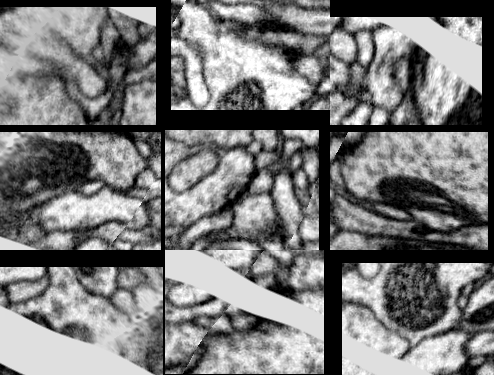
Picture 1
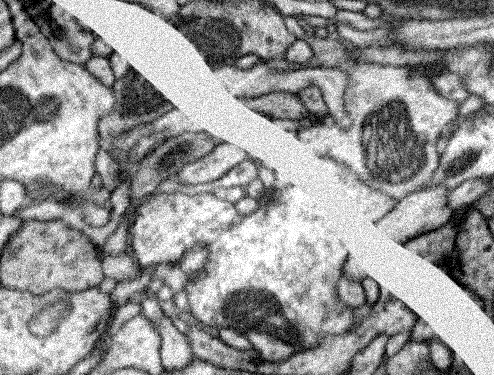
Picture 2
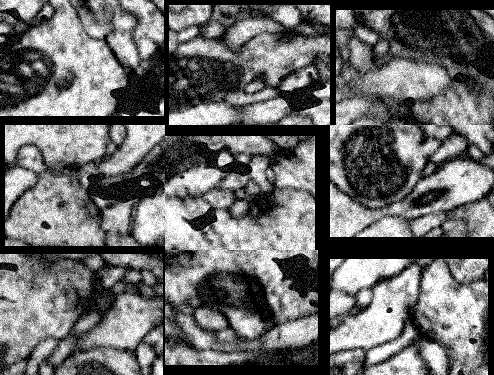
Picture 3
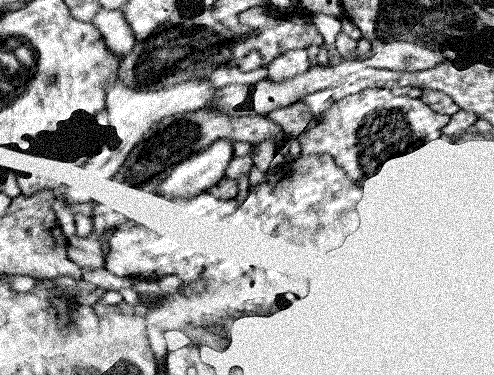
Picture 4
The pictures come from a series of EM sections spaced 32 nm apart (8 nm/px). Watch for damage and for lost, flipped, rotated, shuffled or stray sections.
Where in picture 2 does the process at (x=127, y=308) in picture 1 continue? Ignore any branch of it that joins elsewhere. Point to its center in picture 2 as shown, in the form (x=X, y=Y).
(x=100, y=67)

